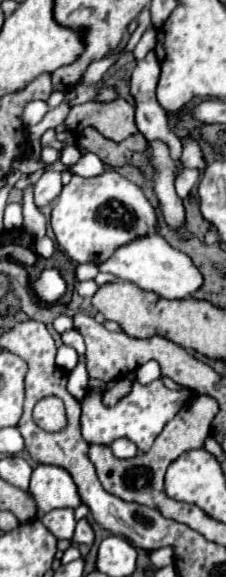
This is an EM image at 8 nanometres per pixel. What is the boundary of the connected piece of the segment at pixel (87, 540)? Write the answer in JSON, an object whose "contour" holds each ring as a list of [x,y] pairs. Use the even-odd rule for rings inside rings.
{"contour":[[[83,518],[77,522],[77,528],[75,528],[75,534],[73,534],[73,542],[75,544],[93,544],[93,528],[89,526],[89,522]]]}

